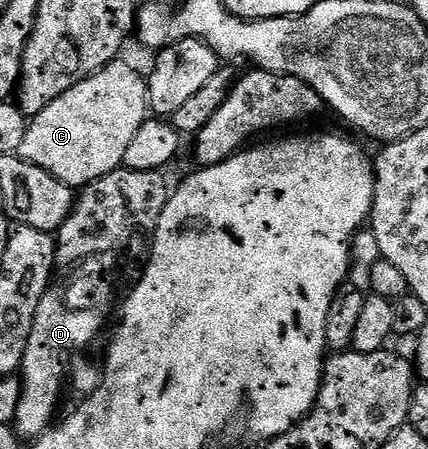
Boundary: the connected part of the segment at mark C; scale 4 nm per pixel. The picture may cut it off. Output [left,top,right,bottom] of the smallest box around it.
[17,58,148,186]

